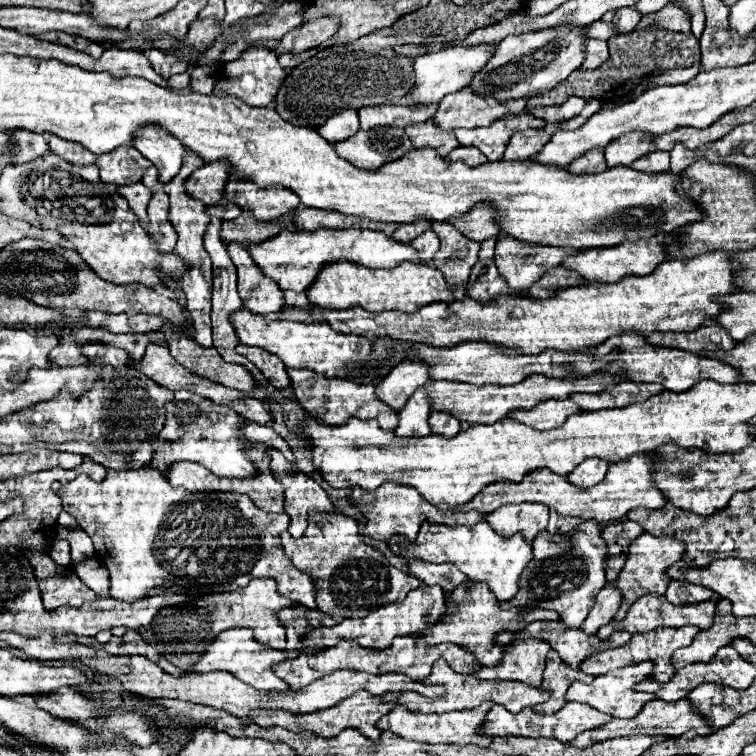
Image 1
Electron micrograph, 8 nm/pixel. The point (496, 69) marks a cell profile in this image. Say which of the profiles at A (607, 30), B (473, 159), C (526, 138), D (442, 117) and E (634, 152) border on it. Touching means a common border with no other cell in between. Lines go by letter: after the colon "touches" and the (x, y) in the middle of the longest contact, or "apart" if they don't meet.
A: touches (583, 34)
B: apart
C: apart
D: touches (494, 96)
E: apart

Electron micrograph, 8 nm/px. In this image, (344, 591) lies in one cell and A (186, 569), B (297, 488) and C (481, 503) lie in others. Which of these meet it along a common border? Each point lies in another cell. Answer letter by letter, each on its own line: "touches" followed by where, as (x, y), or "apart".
A: touches (298, 567)
B: touches (307, 522)
C: apart

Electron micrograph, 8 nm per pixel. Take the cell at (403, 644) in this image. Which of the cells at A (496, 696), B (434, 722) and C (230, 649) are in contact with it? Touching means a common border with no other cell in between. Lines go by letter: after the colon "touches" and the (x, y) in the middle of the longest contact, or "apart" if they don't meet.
A: touches (448, 666)
B: apart
C: touches (277, 675)

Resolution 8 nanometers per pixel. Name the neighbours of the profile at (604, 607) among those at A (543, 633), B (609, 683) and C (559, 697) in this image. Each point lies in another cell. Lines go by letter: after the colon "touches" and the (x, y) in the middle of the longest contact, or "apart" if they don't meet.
A: touches (585, 630)
B: apart
C: apart

